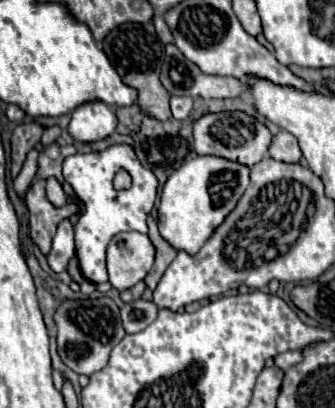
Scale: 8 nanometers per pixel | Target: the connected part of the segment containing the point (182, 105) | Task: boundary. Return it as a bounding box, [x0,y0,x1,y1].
[170,97,192,119]

